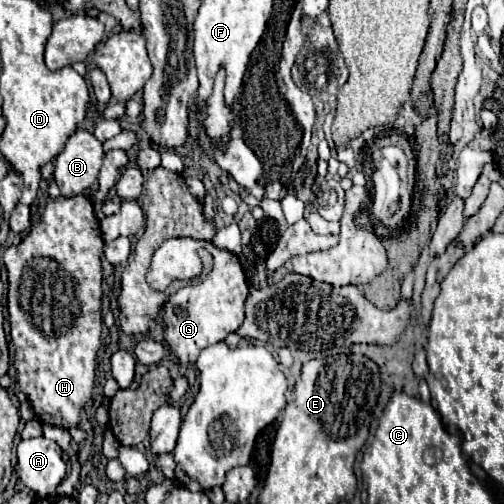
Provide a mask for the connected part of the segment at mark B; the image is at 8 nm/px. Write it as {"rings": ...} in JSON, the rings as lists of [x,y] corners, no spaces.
{"rings":[[[78,129],[54,163],[54,181],[62,197],[74,197],[90,189],[98,179],[102,157],[102,143],[86,129]]]}

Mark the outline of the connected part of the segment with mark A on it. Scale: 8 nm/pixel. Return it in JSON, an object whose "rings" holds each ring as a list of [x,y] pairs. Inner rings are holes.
{"rings":[[[36,437],[18,443],[18,477],[40,497],[52,497],[58,483],[66,477],[62,449],[46,439]]]}

